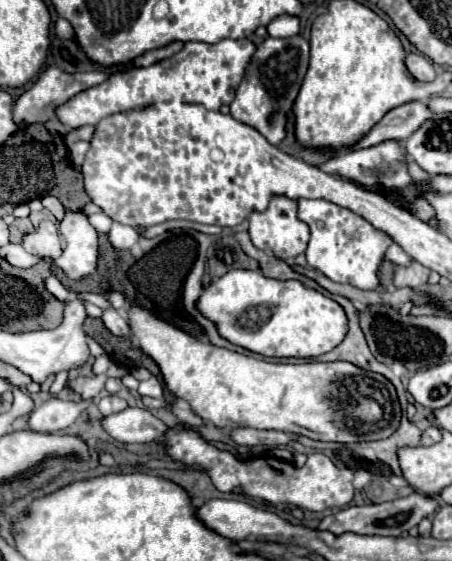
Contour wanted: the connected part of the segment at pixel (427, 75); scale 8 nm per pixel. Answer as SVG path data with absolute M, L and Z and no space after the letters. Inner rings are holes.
M407 54L407 70L421 82L433 82L435 80L435 70L433 70L433 62L429 58L425 58L423 54Z

